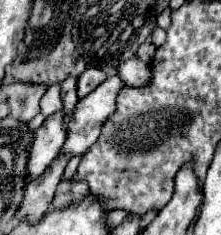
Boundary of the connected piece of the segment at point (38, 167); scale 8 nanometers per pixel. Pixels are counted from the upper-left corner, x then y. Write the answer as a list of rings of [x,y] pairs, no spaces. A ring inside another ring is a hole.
[[[56,112],[44,120],[44,124],[34,132],[34,144],[30,144],[30,180],[42,176],[50,162],[60,154],[60,148],[66,140],[64,114]]]

